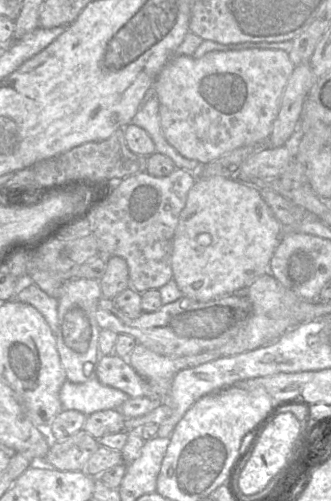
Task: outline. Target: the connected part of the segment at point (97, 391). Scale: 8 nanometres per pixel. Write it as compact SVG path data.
M95 373L85 383L72 383L67 379L59 391L63 410L77 410L86 416L100 410L117 409L129 398L123 391L102 384Z

